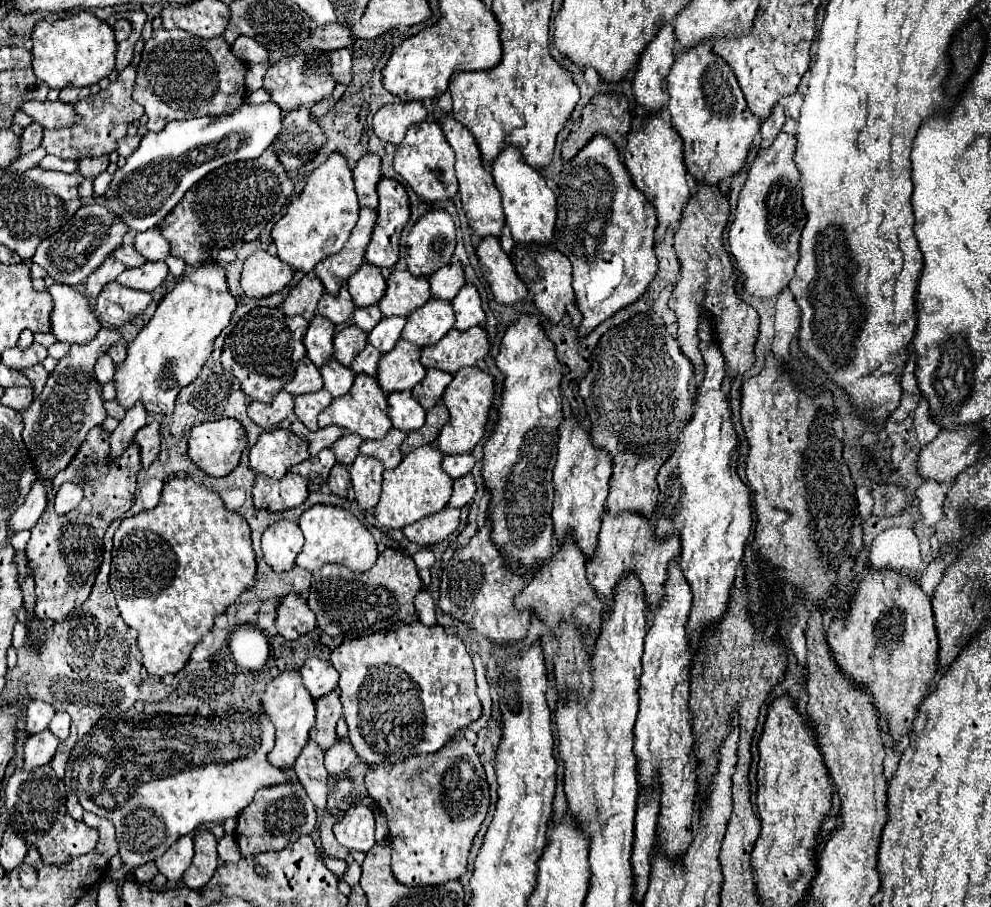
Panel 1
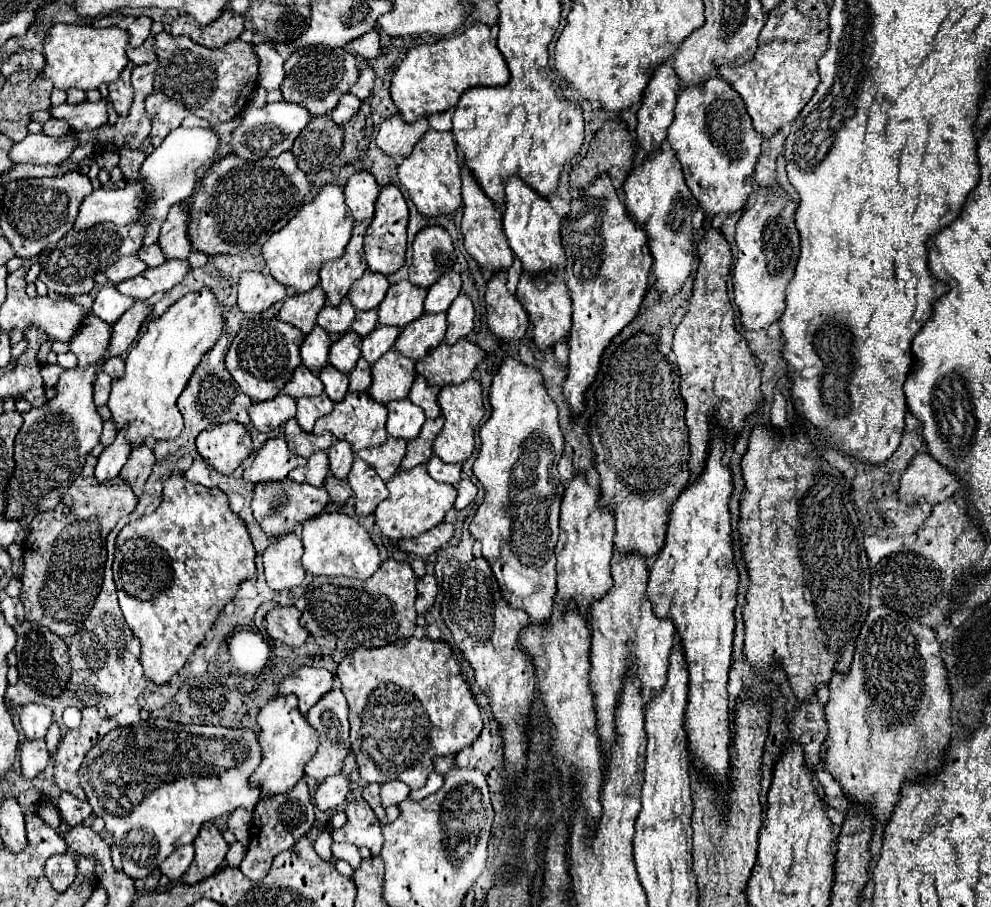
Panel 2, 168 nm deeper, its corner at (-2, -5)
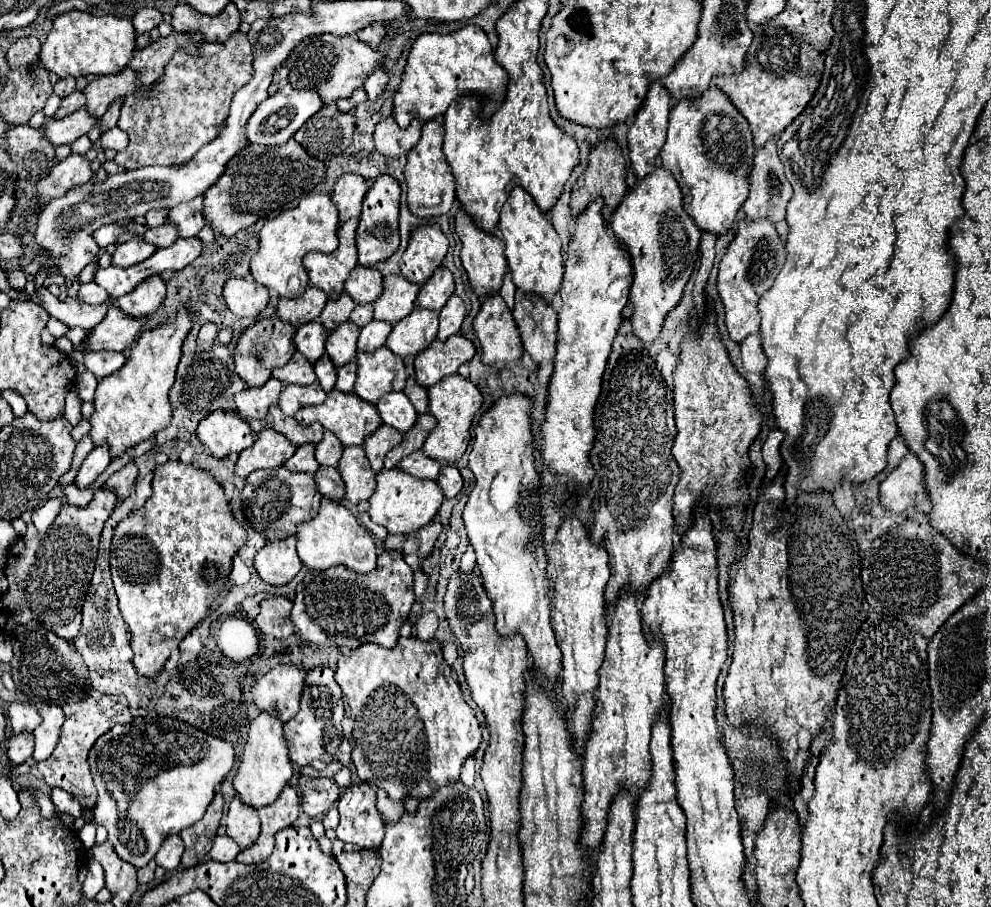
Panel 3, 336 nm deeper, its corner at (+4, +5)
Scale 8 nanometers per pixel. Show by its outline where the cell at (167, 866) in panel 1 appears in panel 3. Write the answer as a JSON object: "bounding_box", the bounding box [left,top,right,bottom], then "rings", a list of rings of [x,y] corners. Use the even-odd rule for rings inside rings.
{"bounding_box":[155,834,183,870],"rings":[[[171,834],[163,842],[161,850],[157,852],[155,862],[159,866],[163,866],[165,870],[175,870],[179,866],[179,862],[181,862],[181,854],[183,854],[183,840],[181,840],[179,834]]]}

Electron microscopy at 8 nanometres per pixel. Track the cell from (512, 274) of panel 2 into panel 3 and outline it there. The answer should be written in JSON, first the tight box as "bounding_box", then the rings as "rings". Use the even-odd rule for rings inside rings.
{"bounding_box":[501,272,515,310],"rings":[[[509,272],[505,274],[503,286],[501,286],[501,298],[505,300],[507,308],[509,308],[509,310],[513,310],[513,306],[515,306],[515,284],[513,284],[513,280],[511,280]]]}

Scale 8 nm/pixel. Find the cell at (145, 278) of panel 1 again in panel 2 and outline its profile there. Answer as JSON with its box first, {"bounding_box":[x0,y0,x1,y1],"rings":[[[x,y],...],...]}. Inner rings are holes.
{"bounding_box":[117,260,189,300],"rings":[[[167,260],[157,268],[149,268],[139,276],[125,280],[117,288],[119,292],[135,296],[137,300],[149,300],[151,296],[167,292],[175,284],[179,284],[187,270],[189,270],[187,260]]]}

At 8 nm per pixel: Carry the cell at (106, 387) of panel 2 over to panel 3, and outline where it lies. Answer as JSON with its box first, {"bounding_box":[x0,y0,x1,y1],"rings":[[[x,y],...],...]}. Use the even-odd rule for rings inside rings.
{"bounding_box":[77,370,97,402],"rings":[[[85,370],[79,376],[79,382],[77,382],[77,396],[79,396],[79,400],[81,402],[91,402],[93,394],[95,394],[95,388],[97,388],[97,378],[93,376],[93,372]]]}

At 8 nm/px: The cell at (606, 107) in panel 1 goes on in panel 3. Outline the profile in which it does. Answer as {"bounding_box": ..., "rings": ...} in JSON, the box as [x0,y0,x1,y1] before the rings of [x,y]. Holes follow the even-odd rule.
{"bounding_box":[569,140,627,224],"rings":[[[603,140],[589,154],[589,166],[587,166],[583,178],[579,178],[577,184],[573,186],[571,204],[569,204],[571,214],[579,216],[591,202],[595,202],[597,198],[601,198],[603,200],[601,214],[603,214],[605,224],[609,224],[609,218],[615,212],[615,208],[621,204],[621,200],[625,196],[625,190],[627,190],[625,188],[625,160],[621,156],[621,150],[619,150],[619,146],[617,146],[615,140]]]}

